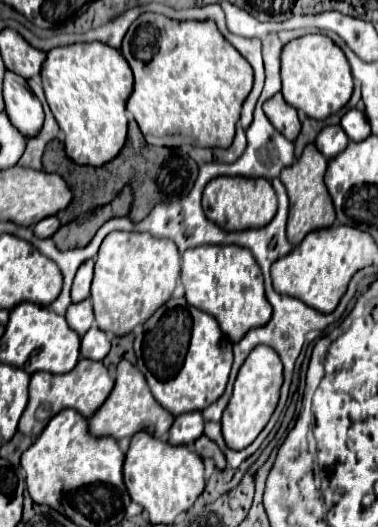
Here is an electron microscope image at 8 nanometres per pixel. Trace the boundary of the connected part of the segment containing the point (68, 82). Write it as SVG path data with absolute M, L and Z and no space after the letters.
M103 42L59 46L47 52L41 70L49 108L65 132L65 152L77 164L103 166L127 140L125 104L133 90L133 72L119 50Z

